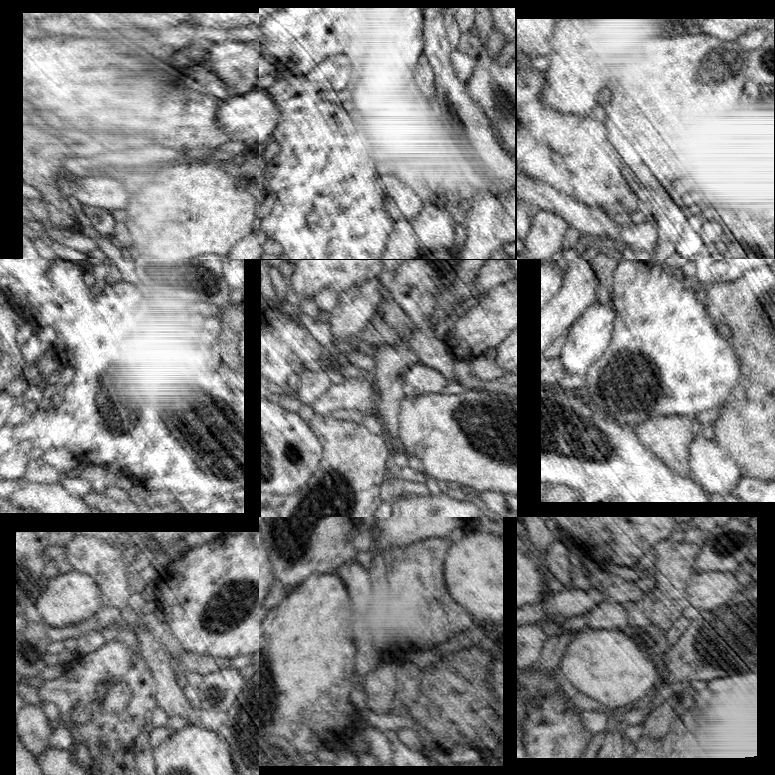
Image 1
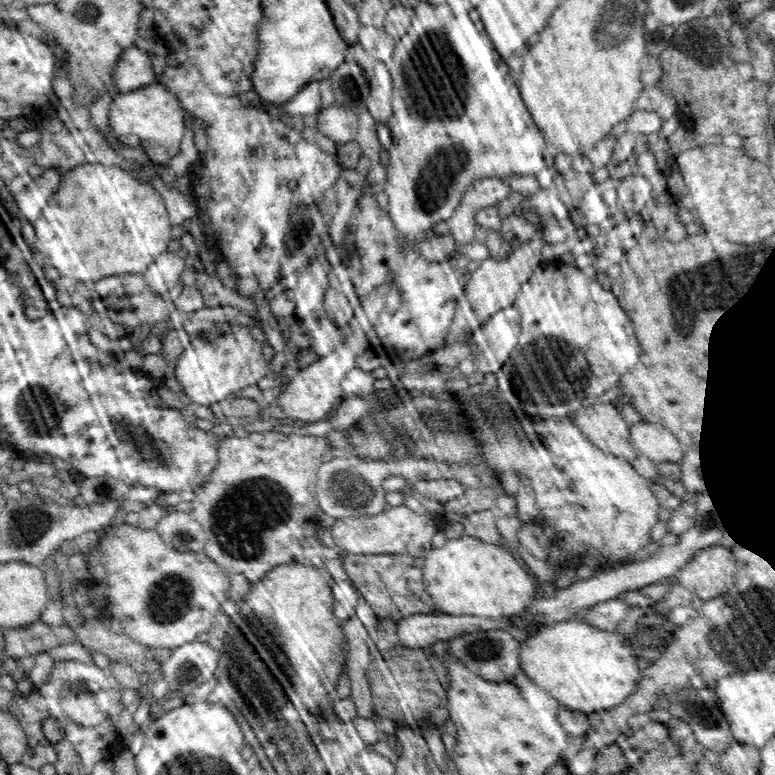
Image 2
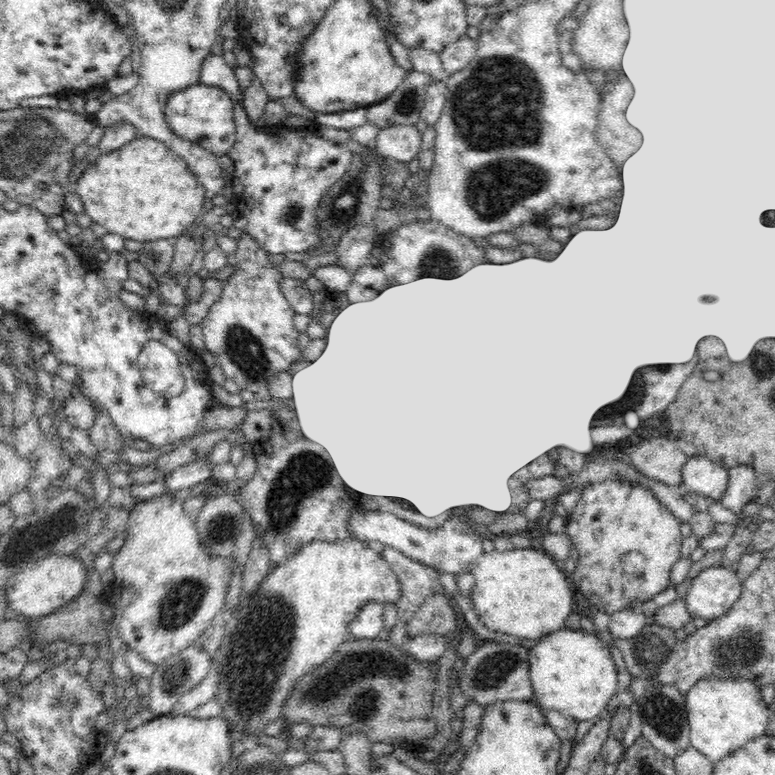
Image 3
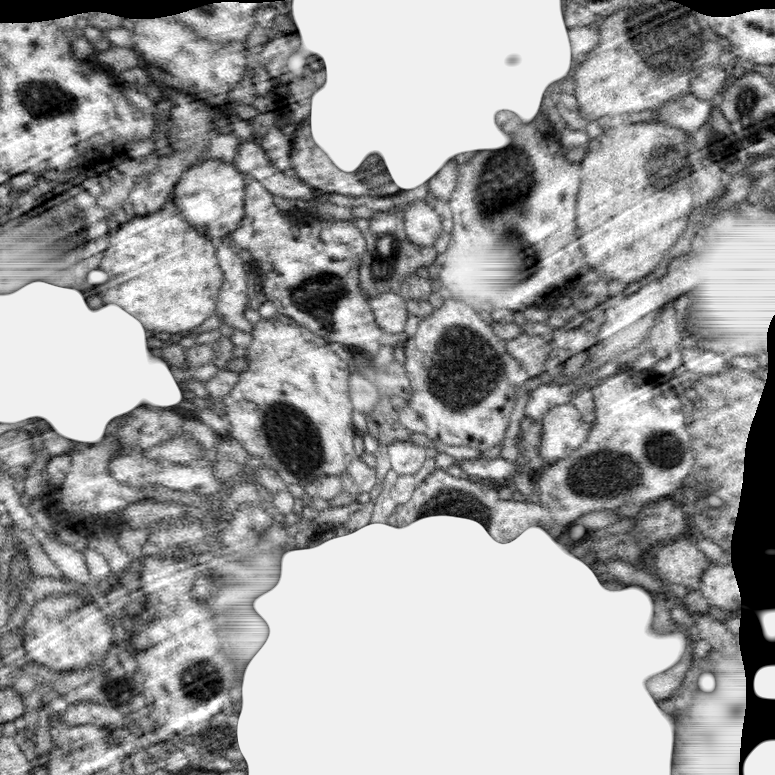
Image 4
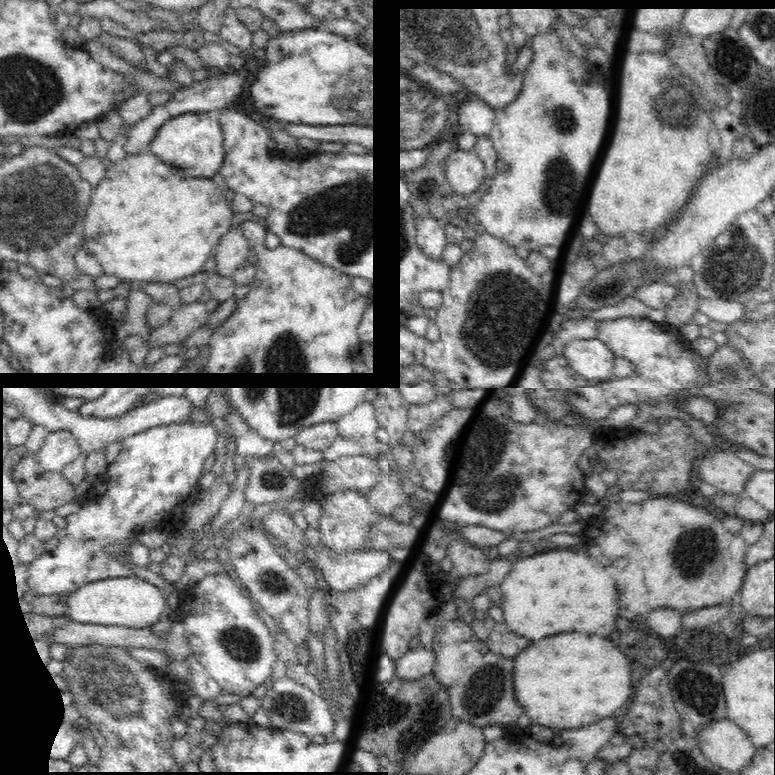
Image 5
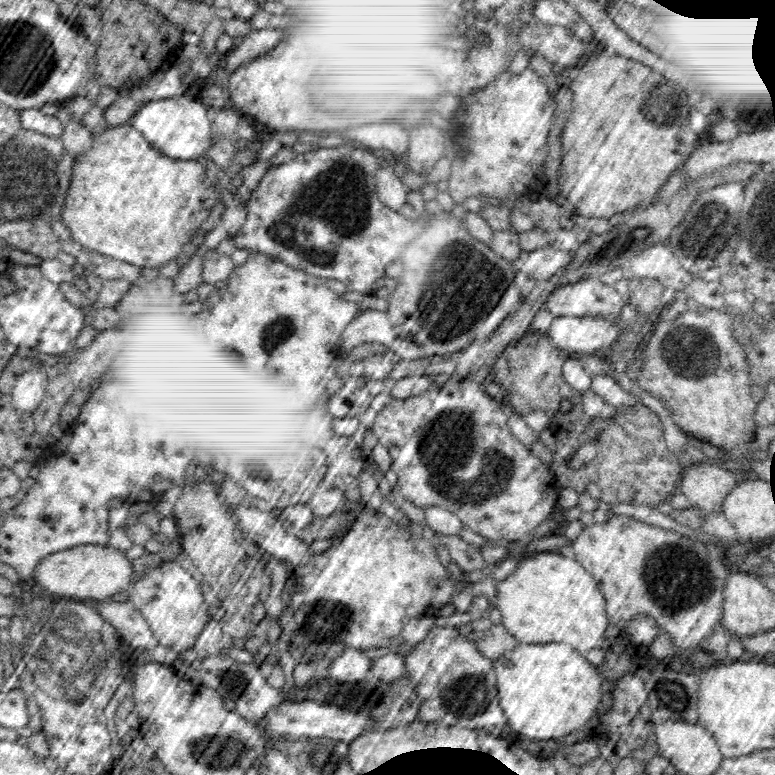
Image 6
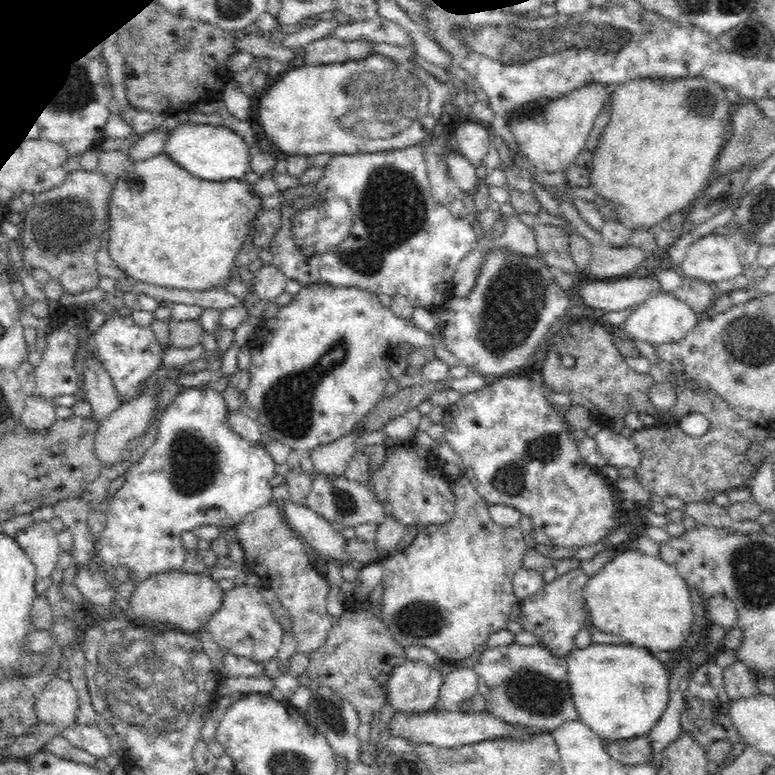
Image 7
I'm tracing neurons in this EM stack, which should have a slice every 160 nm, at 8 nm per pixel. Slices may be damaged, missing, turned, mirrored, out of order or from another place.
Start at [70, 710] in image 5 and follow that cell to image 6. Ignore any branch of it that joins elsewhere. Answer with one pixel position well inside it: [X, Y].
[9, 708]

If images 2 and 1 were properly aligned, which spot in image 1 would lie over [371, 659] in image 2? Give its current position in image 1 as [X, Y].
[389, 675]

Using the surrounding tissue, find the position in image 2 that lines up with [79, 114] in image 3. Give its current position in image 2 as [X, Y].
[10, 142]

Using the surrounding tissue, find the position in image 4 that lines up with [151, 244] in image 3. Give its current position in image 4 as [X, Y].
[178, 332]

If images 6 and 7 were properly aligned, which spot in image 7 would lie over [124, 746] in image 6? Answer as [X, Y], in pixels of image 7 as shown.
[213, 772]

